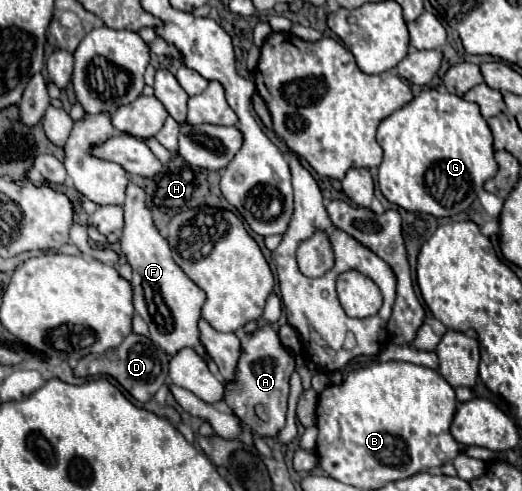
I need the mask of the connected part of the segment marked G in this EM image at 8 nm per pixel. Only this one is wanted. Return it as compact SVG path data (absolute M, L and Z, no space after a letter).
M423 89L411 103L383 119L377 127L377 143L383 149L383 163L379 165L379 189L387 201L413 213L427 213L435 217L451 217L465 211L483 189L483 183L497 173L493 159L493 137L475 103L463 97L441 93L437 89Z

